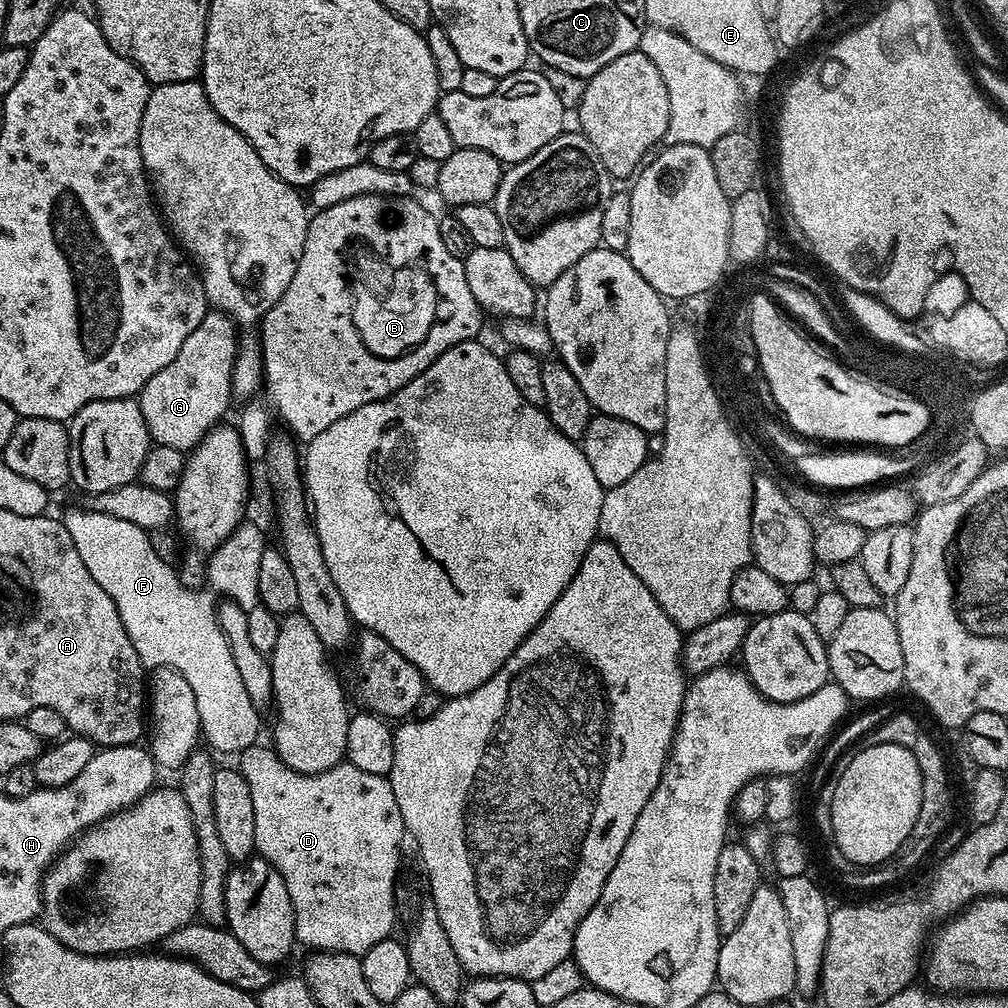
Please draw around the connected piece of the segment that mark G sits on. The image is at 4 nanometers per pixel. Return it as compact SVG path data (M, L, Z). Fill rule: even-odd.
M210 310L198 322L198 327L182 342L174 362L170 366L158 370L150 382L138 394L142 418L146 422L146 430L152 435L153 444L162 446L174 446L174 450L188 454L192 452L205 435L225 418L228 407L234 403L232 395L232 371L236 361L236 349L238 347L238 325L235 320L229 318L224 312Z

